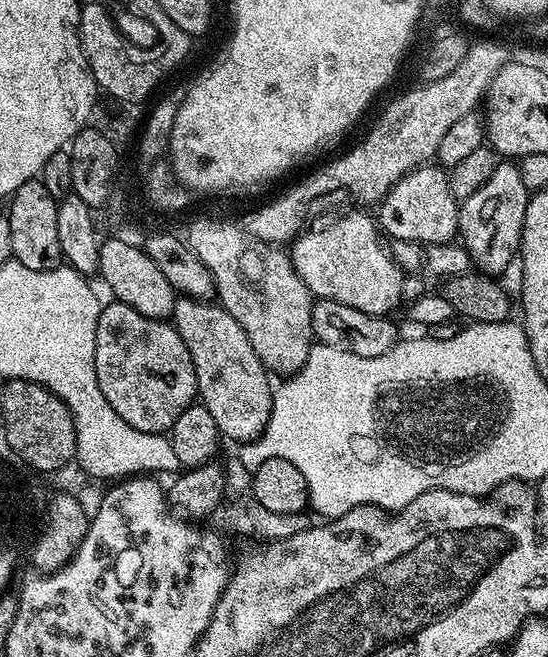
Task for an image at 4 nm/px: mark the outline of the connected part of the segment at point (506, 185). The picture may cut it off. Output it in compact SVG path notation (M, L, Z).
M516 162L497 163L482 190L474 190L470 198L460 204L459 239L468 248L473 263L481 273L499 277L508 267L513 267L522 242L522 226L526 222L526 206L530 190L522 180L520 165Z

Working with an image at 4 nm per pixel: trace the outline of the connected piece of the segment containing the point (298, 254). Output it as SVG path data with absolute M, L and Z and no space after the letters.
M364 210L356 211L360 212L344 212L341 216L318 225L317 228L309 227L301 232L290 245L292 265L294 270L298 270L302 282L306 282L306 286L312 291L313 297L342 302L342 306L362 310L362 314L387 317L392 314L388 312L394 311L404 300L402 286L406 273L397 262L393 249L384 245L385 237L377 217L367 216L364 213L367 211Z

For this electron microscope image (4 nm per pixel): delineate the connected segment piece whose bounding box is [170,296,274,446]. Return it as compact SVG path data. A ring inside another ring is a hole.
M191 296L177 299L170 320L182 342L186 342L186 350L190 350L199 403L210 410L221 437L225 441L237 440L241 446L257 440L270 422L274 384L268 381L270 373L254 354L246 330L219 303Z

